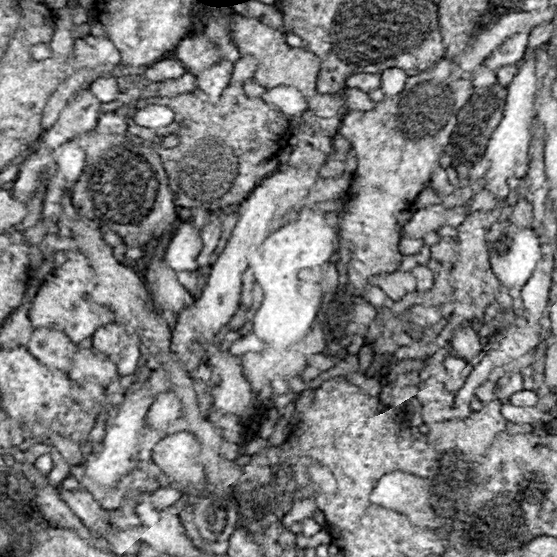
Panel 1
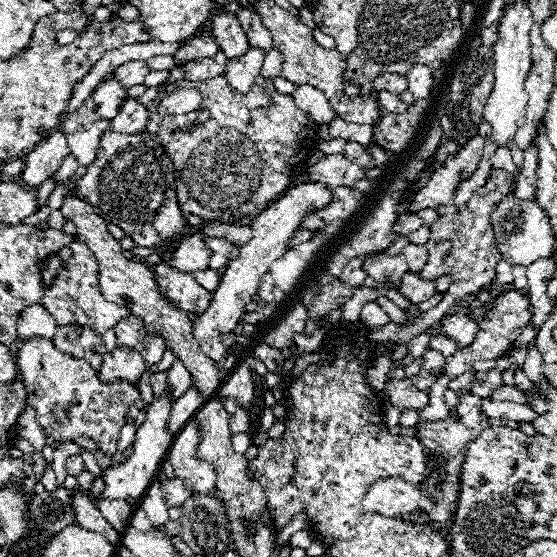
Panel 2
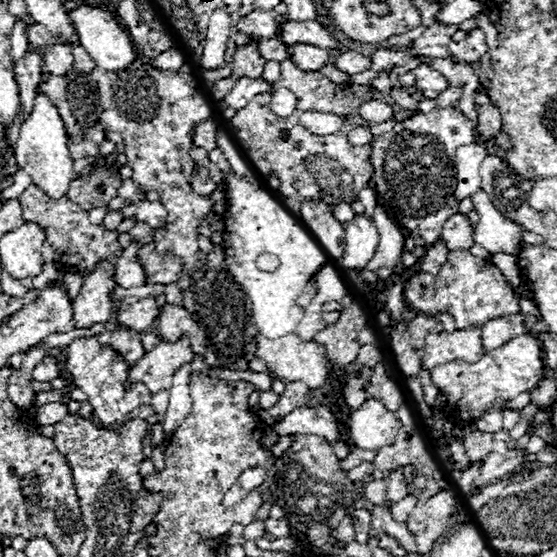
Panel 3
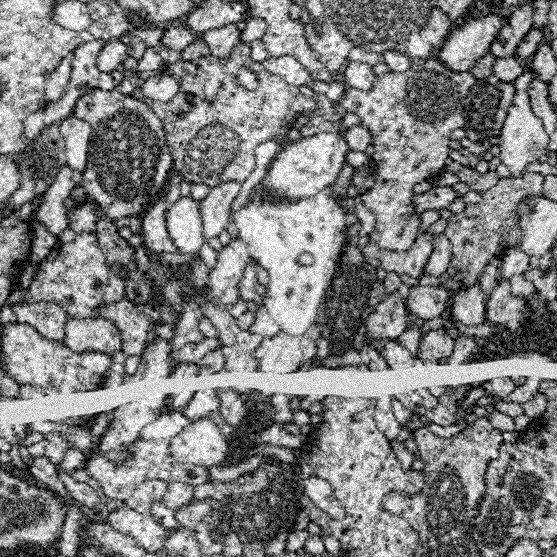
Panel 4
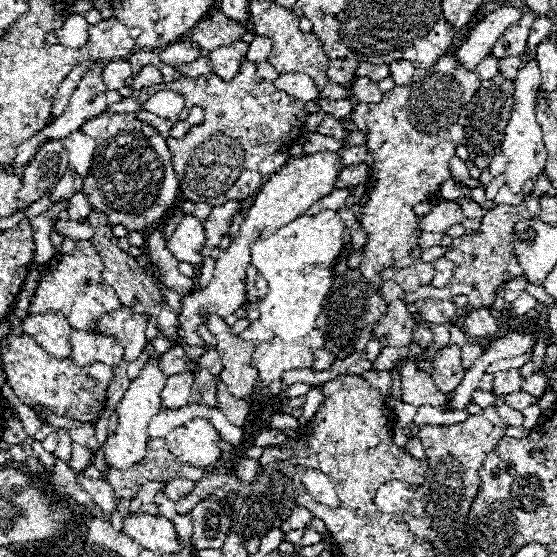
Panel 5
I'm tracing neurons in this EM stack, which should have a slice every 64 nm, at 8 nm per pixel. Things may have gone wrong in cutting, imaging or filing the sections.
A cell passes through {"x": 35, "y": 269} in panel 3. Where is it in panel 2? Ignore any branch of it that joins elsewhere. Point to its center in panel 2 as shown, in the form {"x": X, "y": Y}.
{"x": 522, "y": 233}

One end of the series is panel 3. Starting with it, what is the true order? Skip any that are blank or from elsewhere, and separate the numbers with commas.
3, 4, 5, 1, 2

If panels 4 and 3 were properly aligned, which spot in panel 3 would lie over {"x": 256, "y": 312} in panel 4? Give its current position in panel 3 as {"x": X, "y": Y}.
{"x": 320, "y": 310}

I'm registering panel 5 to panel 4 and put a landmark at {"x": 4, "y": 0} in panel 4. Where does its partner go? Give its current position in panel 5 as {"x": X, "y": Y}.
{"x": 6, "y": 21}

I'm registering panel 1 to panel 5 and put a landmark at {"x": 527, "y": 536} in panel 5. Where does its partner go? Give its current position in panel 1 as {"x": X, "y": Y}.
{"x": 533, "y": 529}

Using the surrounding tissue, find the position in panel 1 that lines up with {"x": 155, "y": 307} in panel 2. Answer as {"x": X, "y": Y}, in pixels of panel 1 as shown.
{"x": 137, "y": 317}

